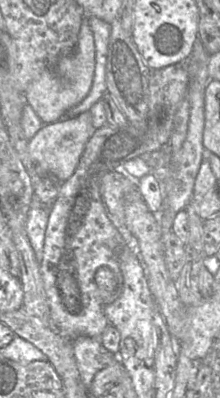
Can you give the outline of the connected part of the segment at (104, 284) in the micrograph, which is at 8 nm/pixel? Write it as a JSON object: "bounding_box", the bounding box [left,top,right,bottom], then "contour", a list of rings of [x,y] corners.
{"bounding_box":[40,60,189,341],"contour":[[[188,60],[152,70],[149,80],[148,113],[144,122],[128,123],[124,127],[108,123],[97,129],[85,145],[73,175],[59,184],[59,192],[51,205],[45,234],[40,270],[50,307],[50,327],[63,337],[73,341],[79,336],[100,338],[109,324],[104,307],[116,300],[123,289],[123,275],[119,253],[126,242],[112,224],[100,193],[102,176],[112,170],[121,170],[126,161],[161,150],[168,145],[175,114],[189,88]]]}

